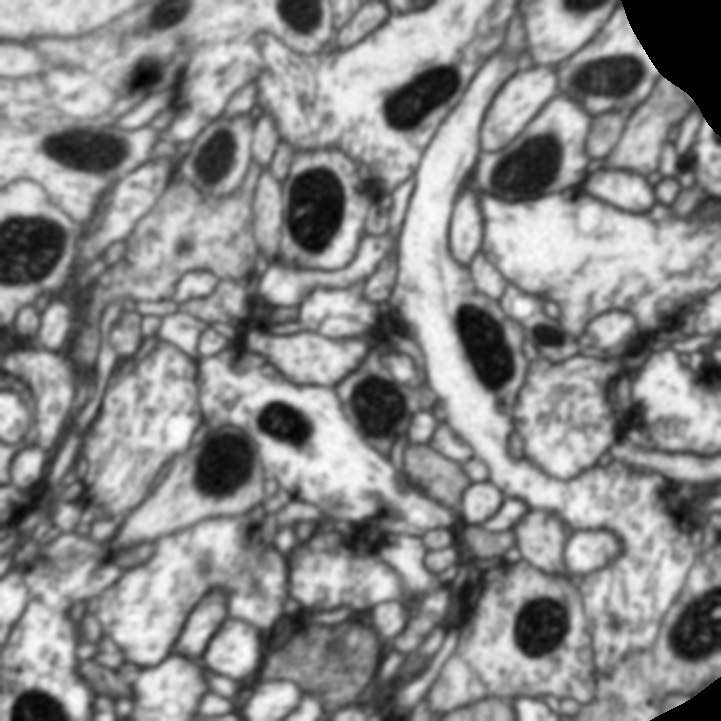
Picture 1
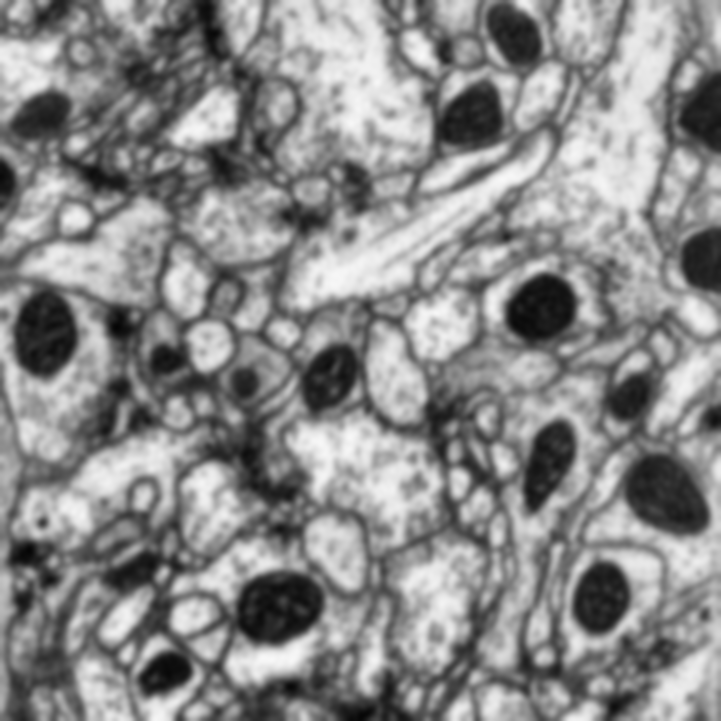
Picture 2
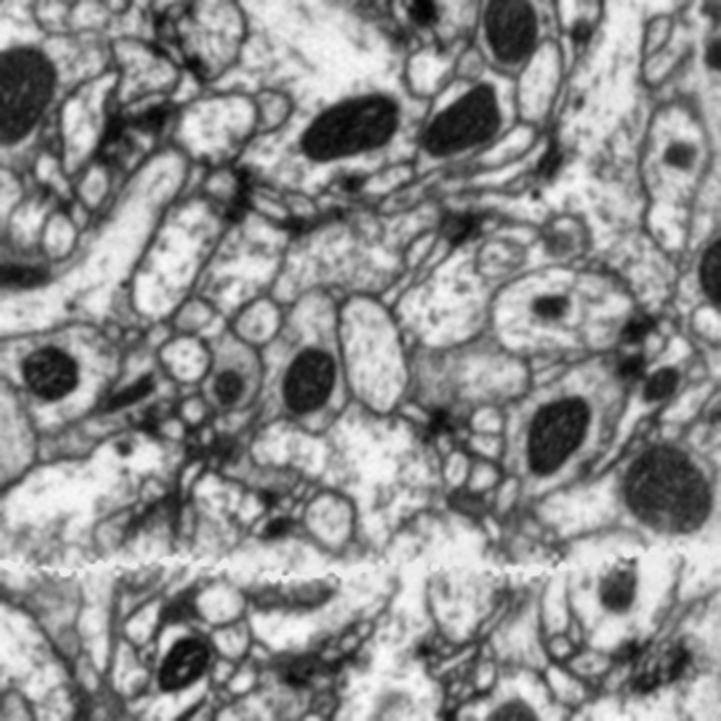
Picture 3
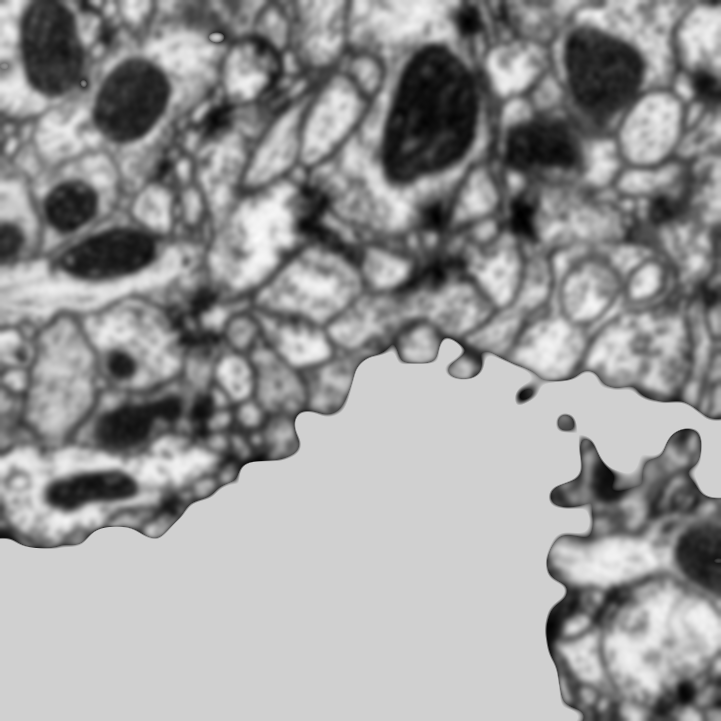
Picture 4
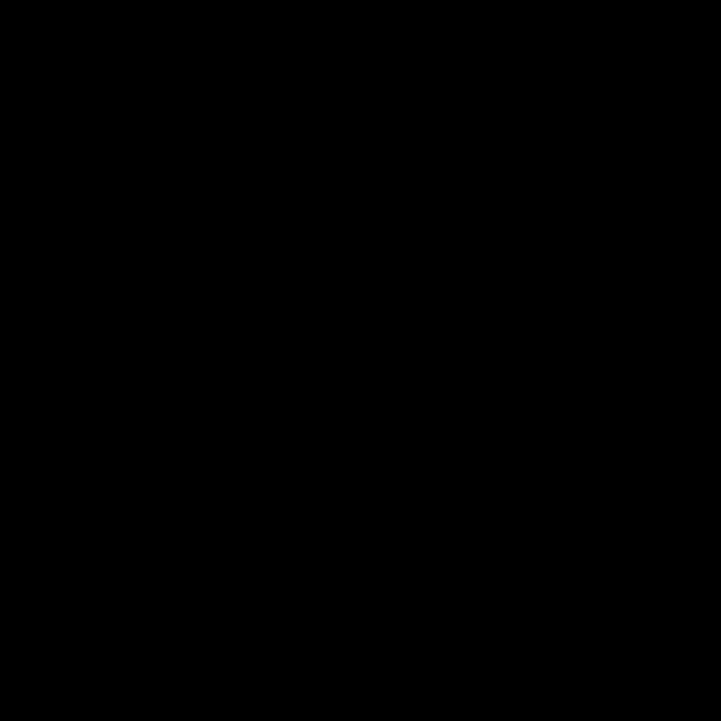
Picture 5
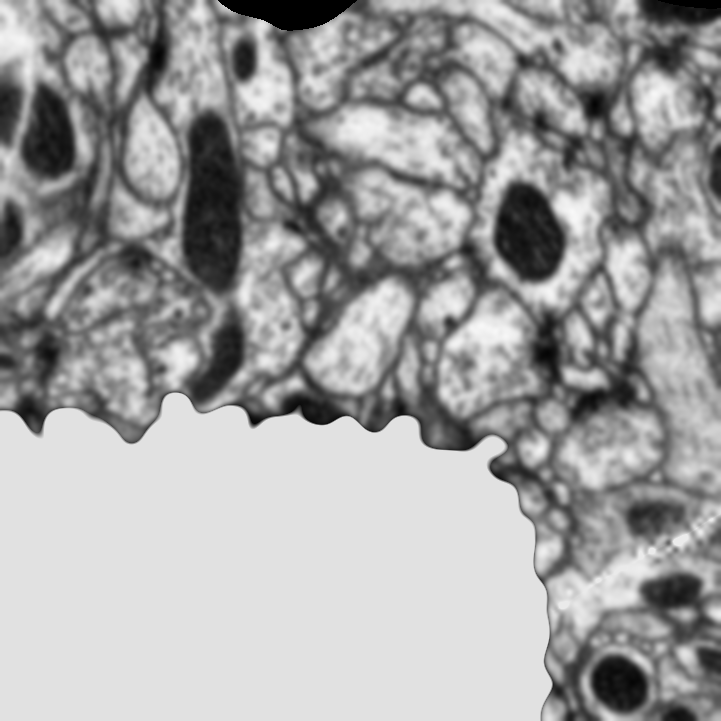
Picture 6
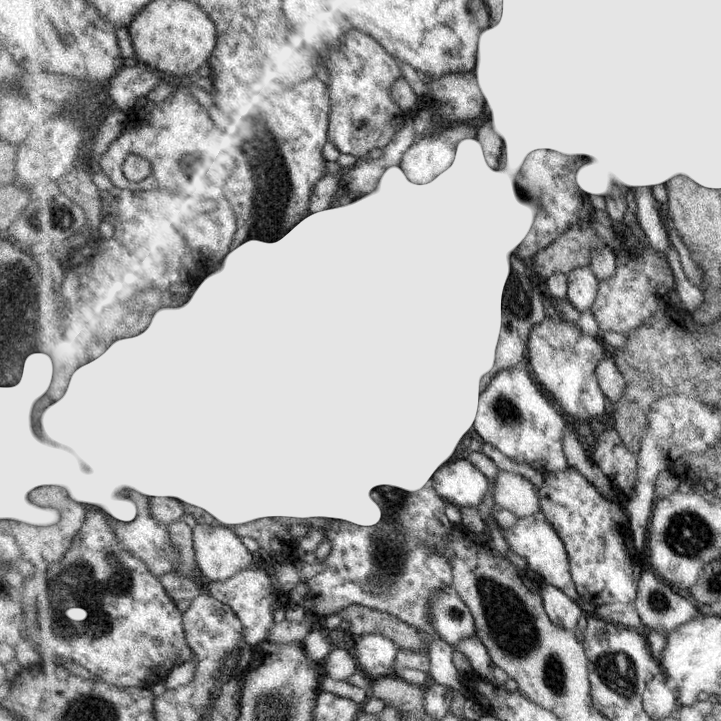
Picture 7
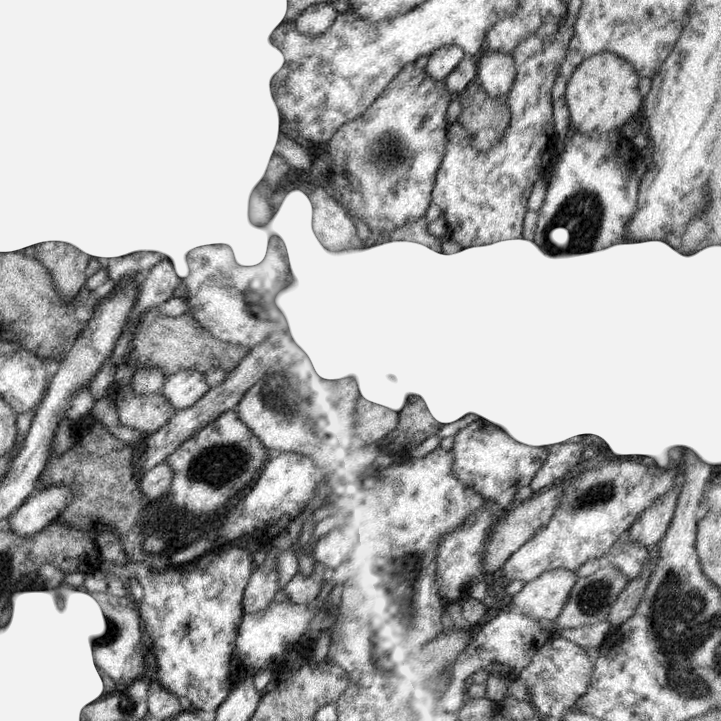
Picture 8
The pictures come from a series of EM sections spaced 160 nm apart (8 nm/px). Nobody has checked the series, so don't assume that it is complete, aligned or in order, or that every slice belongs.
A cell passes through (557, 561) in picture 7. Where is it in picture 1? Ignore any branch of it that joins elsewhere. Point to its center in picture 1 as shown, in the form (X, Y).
(231, 654)

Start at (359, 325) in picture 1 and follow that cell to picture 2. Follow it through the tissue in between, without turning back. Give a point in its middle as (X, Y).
(443, 323)

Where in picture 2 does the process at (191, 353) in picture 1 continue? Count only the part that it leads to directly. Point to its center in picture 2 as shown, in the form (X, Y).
(483, 501)

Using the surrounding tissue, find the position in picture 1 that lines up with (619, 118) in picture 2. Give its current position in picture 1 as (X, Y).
(445, 40)

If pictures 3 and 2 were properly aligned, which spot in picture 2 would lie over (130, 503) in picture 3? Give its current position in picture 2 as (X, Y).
(125, 509)

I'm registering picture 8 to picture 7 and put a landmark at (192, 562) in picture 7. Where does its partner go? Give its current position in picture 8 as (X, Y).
(578, 607)

